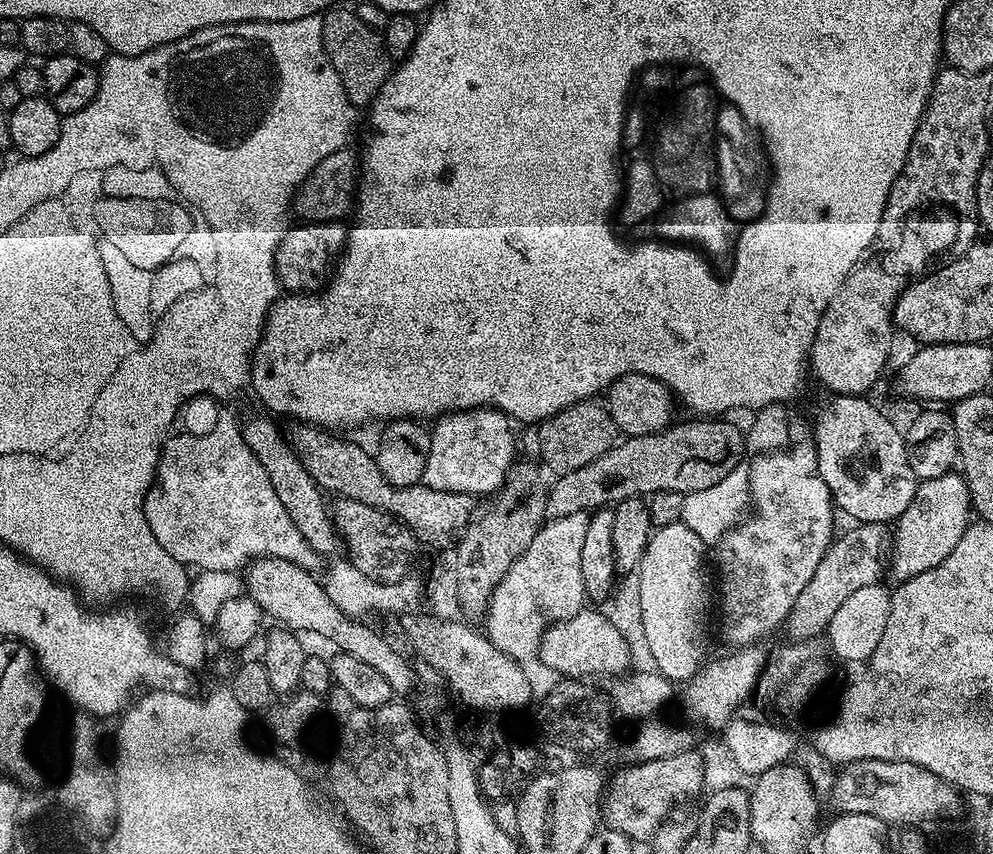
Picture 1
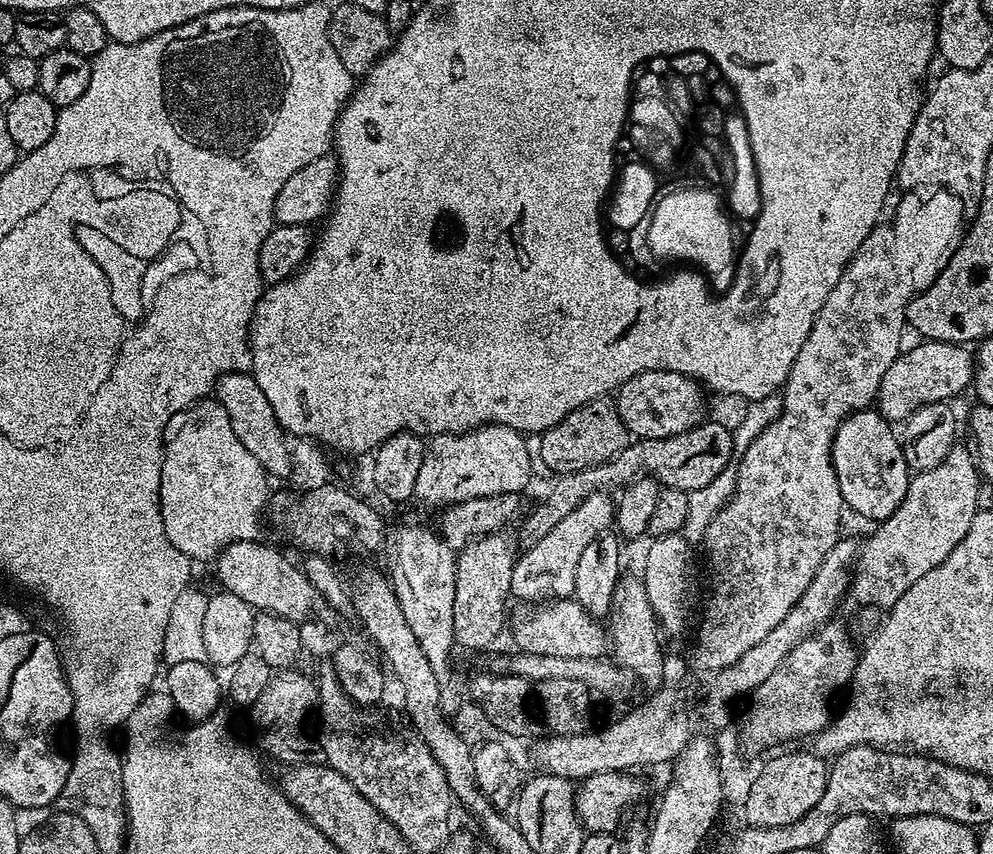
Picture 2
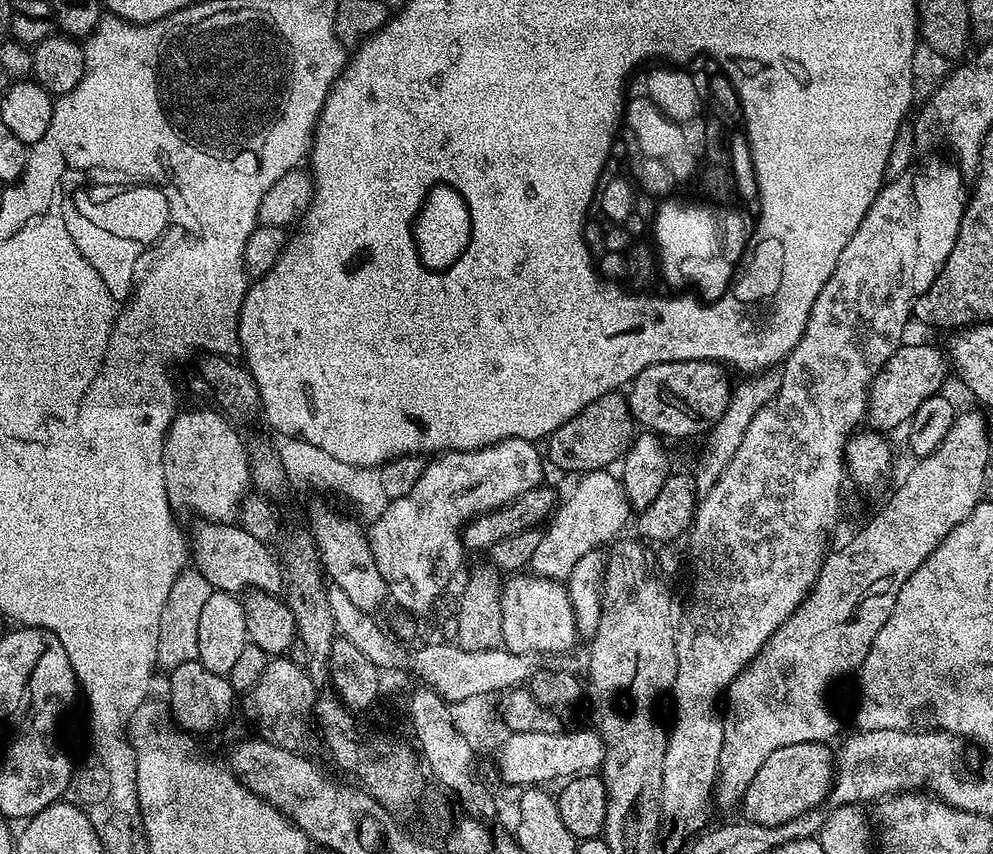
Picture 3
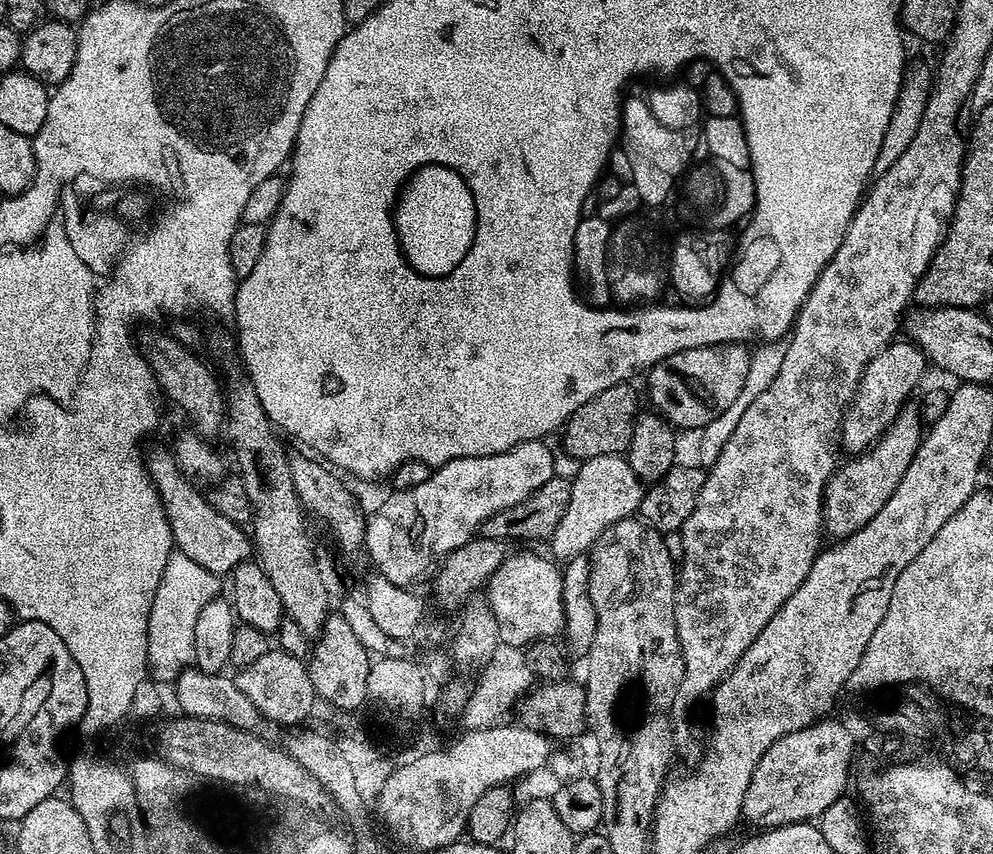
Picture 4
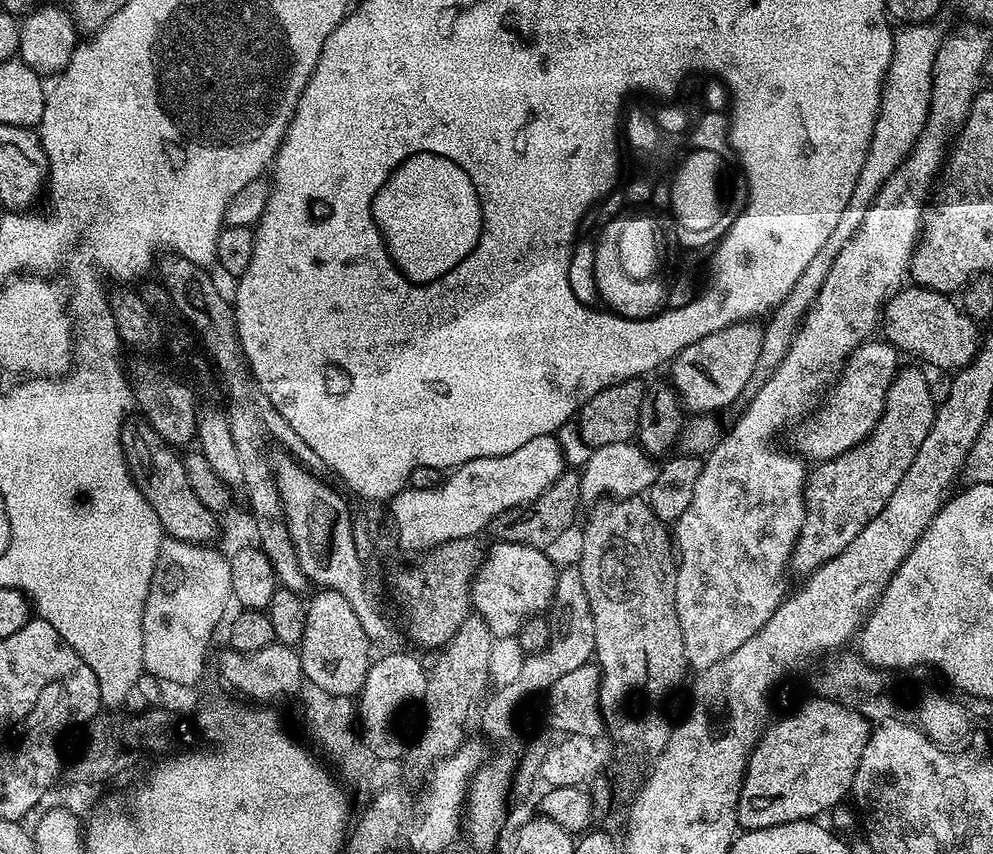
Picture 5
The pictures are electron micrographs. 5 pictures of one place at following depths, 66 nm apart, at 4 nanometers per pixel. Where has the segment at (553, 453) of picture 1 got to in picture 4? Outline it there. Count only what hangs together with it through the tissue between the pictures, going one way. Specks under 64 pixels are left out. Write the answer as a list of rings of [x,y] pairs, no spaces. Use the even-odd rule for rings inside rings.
[[[628,382],[610,386],[610,390],[602,390],[602,394],[590,398],[586,406],[578,406],[578,410],[574,410],[562,435],[565,450],[576,459],[576,462],[598,458],[602,454],[627,453],[638,415],[636,392],[632,386]]]

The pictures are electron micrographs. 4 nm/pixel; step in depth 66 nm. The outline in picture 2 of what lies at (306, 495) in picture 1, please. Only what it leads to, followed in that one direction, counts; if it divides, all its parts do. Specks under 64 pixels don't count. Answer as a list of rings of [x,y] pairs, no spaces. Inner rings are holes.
[[[228,372],[220,376],[214,396],[230,417],[230,426],[242,446],[257,458],[264,471],[271,477],[287,479],[291,472],[290,444],[287,435],[277,420],[266,394],[257,380],[248,372]]]

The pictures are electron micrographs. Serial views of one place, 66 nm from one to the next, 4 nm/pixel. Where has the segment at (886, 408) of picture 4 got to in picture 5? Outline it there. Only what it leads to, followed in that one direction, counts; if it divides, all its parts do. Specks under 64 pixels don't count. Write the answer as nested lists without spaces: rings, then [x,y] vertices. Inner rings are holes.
[[[873,338],[855,348],[840,379],[828,389],[819,407],[795,425],[791,445],[795,455],[808,462],[833,460],[863,442],[882,418],[884,399],[902,367],[900,359],[902,356],[897,348],[880,338]]]

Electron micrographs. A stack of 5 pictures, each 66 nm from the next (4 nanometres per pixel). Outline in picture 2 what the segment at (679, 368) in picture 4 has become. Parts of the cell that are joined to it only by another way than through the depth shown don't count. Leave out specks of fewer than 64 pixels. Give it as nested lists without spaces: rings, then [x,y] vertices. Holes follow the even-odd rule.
[[[654,370],[638,374],[615,389],[614,403],[629,437],[657,440],[682,434],[705,423],[704,396],[705,389],[689,376],[674,374],[670,370]]]

